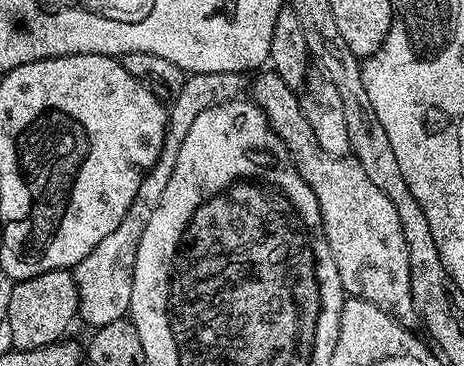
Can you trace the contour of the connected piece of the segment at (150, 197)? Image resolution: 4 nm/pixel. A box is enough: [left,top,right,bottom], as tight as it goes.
[73,72,245,329]

